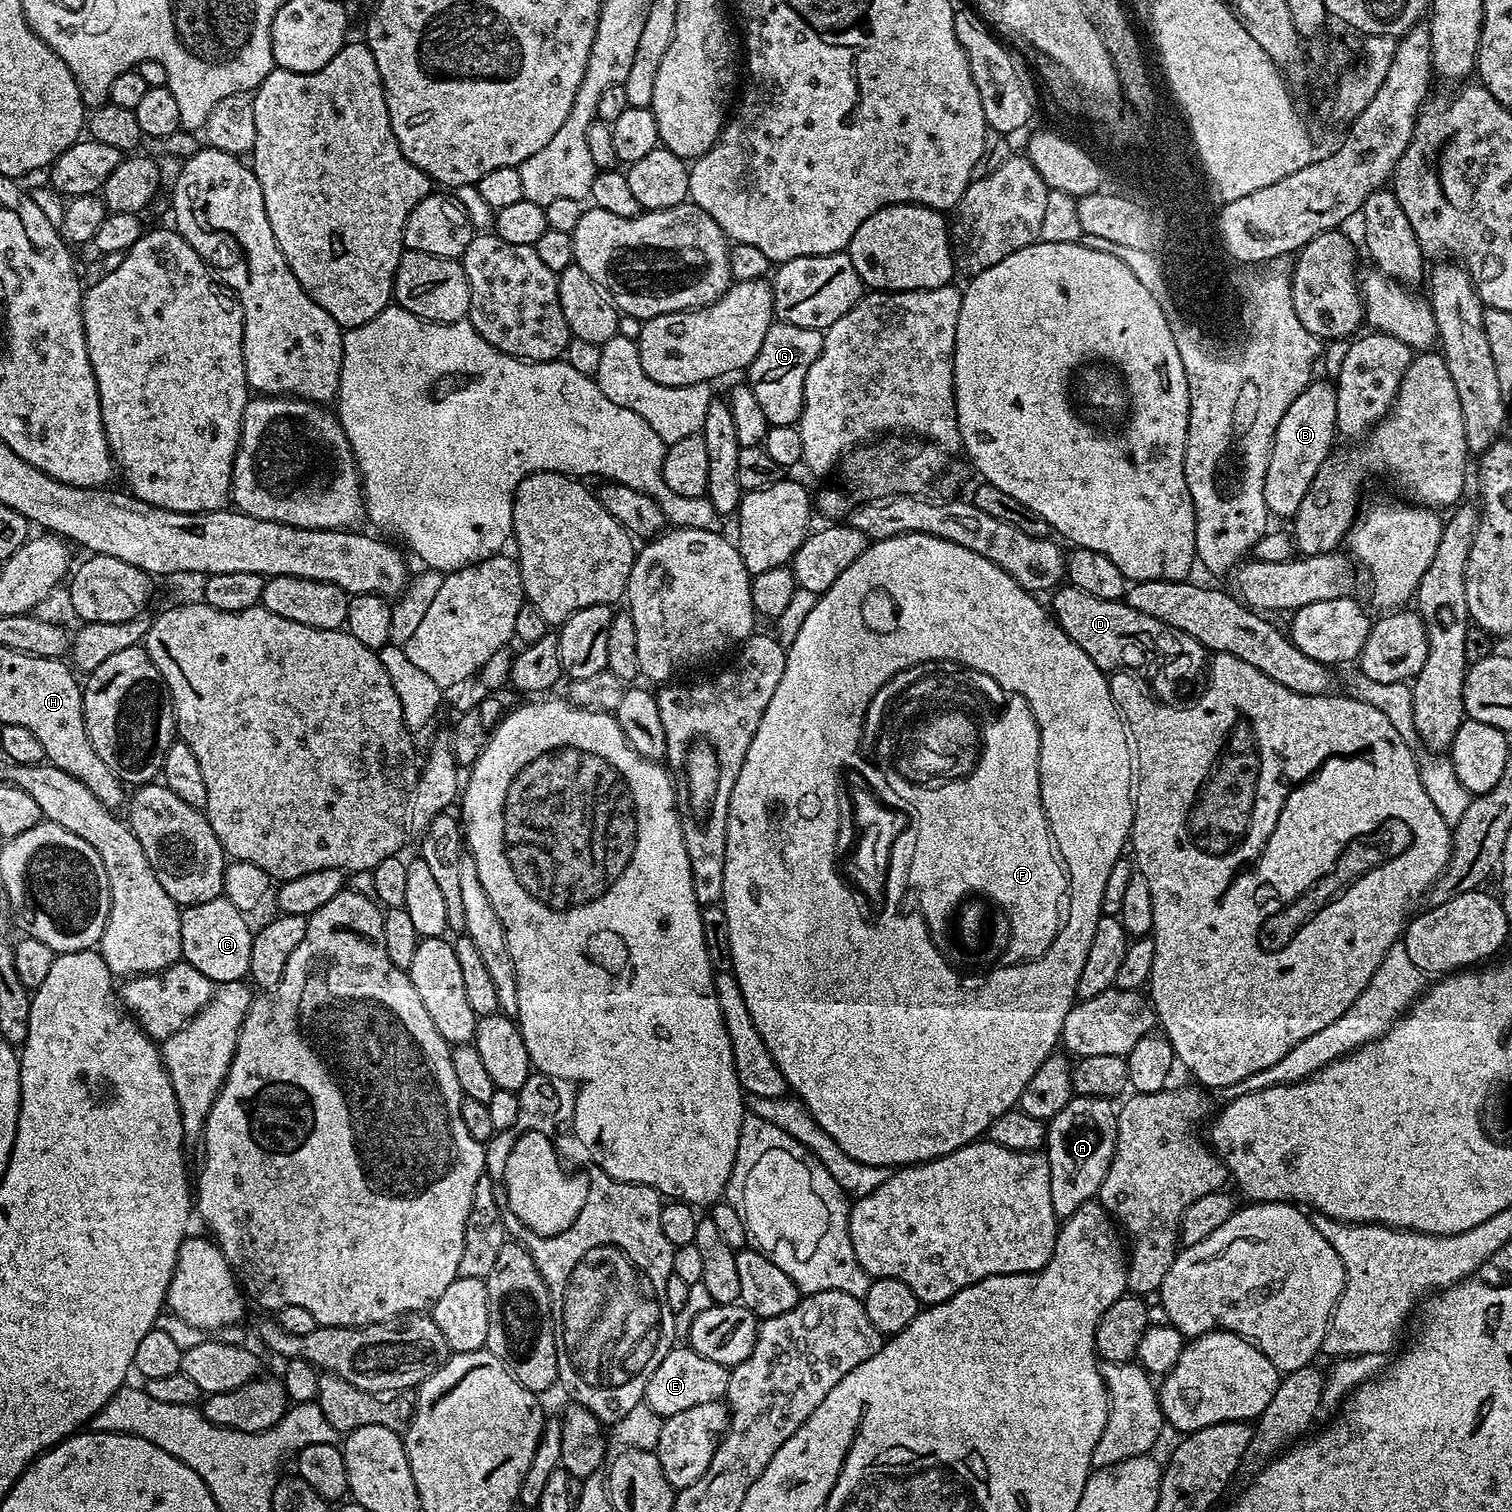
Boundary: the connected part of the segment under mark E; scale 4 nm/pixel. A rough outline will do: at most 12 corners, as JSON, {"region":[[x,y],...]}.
{"region":[[689,1346],[650,1374],[643,1403],[662,1418],[728,1395],[729,1369]]}

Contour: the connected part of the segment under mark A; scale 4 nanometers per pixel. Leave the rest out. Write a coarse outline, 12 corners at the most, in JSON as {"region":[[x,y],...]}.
{"region":[[1073,1095],[1046,1124],[1050,1202],[1067,1218],[1096,1200],[1117,1109]]}

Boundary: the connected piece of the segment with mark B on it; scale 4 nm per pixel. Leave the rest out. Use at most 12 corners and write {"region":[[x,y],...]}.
{"region":[[1320,378],[1272,439],[1264,497],[1296,515],[1337,439],[1336,389]]}

